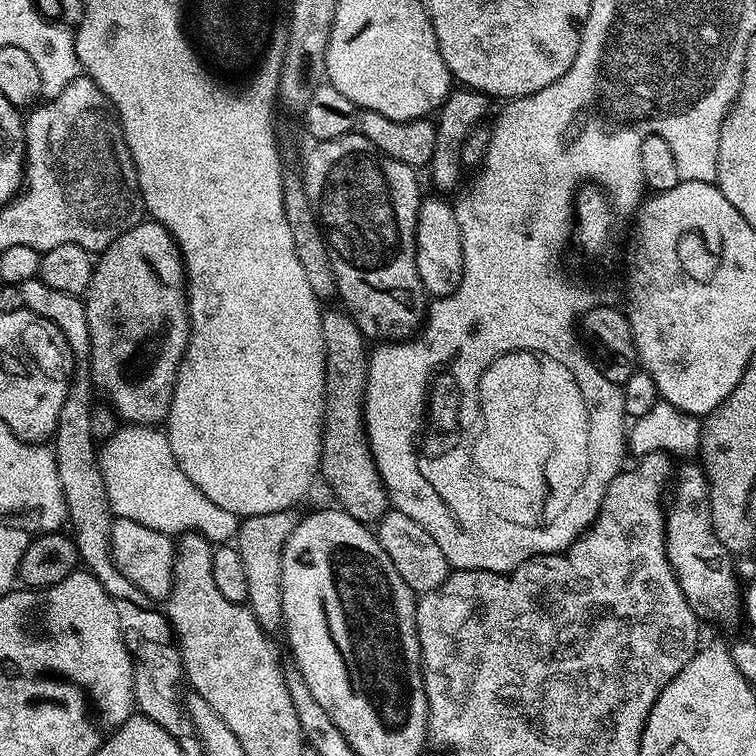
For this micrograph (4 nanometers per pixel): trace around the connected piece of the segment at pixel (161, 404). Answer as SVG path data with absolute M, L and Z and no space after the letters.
M145 218L130 230L126 230L126 234L114 238L114 242L110 242L110 246L95 257L90 286L82 299L86 310L86 322L90 322L90 354L86 364L90 369L93 385L99 391L101 388L108 395L107 403L121 421L149 426L156 426L167 421L170 402L174 398L176 375L180 369L180 363L184 361L184 351L188 349L188 294L184 279L184 261L180 258L180 249L177 248L174 237L155 220Z

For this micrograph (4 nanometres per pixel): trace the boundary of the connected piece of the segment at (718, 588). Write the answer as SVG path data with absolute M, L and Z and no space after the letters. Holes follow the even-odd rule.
M684 462L675 469L676 489L671 489L664 517L664 549L676 575L690 610L701 621L713 620L716 624L732 624L742 616L742 588L738 583L733 553L718 542L710 518L708 480L704 470L696 462ZM692 463L692 464L688 464ZM672 496L672 501L671 500Z

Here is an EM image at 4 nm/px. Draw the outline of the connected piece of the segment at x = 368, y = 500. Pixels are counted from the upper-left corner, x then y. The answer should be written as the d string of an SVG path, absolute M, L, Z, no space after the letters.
M325 307L322 312L322 342L326 358L326 378L324 379L324 437L320 451L320 471L322 480L328 483L330 491L336 495L335 503L351 514L355 520L375 525L390 510L388 491L378 474L378 466L372 457L368 430L364 426L364 395L368 381L369 341L358 330L343 307Z

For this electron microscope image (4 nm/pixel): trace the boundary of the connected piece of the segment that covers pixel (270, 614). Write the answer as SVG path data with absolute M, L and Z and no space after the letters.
M287 508L274 514L249 516L236 529L234 547L242 554L246 569L246 582L250 585L247 607L252 609L254 618L262 631L275 634L283 629L282 614L282 550L286 538L294 530L298 516L293 509Z

